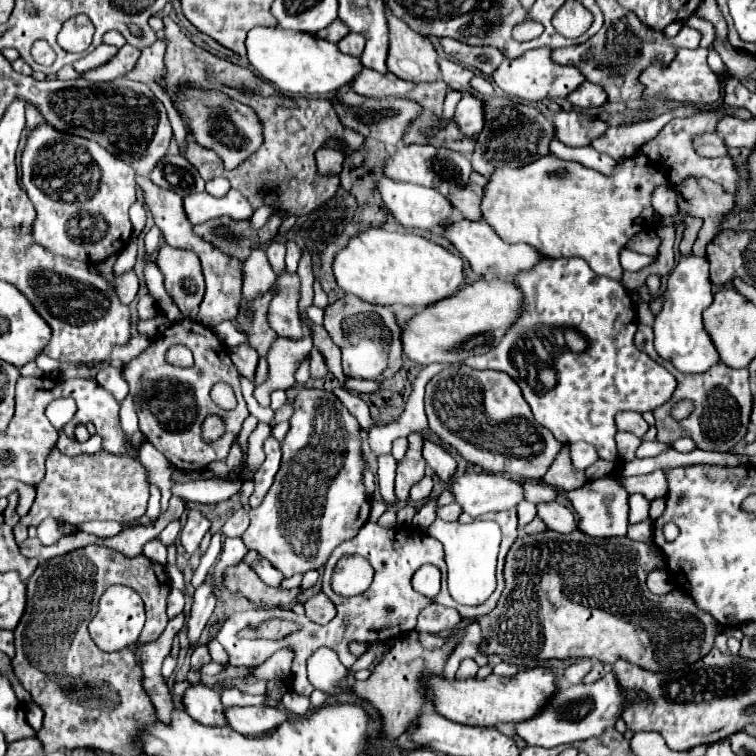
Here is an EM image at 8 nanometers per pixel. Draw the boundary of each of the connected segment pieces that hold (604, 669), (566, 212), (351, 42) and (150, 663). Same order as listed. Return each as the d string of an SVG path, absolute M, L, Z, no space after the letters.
M595 662L591 672L585 676L585 682L595 682L599 678L603 678L607 672L611 672L611 666L609 664L603 664L603 662Z
M695 116L689 120L673 120L669 122L653 140L649 140L645 144L645 150L649 150L649 146L653 146L655 156L649 156L645 152L637 152L633 158L623 160L619 164L619 170L615 174L613 180L609 180L607 176L585 168L577 162L565 162L557 156L543 156L541 160L521 166L521 168L501 168L495 170L485 184L485 198L481 198L481 212L483 212L483 220L499 234L501 240L505 242L523 242L533 246L537 252L541 252L541 256L549 256L549 258L569 258L569 256L579 256L583 258L593 272L597 274L605 274L613 280L619 280L623 274L623 268L619 266L619 248L625 248L625 242L629 242L629 238L639 232L641 224L645 222L645 210L651 210L651 200L649 194L655 186L663 184L663 186L671 186L671 180L675 180L675 184L679 184L679 180L683 180L685 176L707 176L709 180L715 180L717 184L721 184L727 192L735 192L735 184L739 180L733 160L731 158L701 158L695 154L693 146L691 146L691 138L695 134L701 132L713 132L715 124L721 120L723 116Z
M347 34L341 42L339 42L339 50L345 54L353 54L355 58L361 56L361 50L365 50L365 38L361 34Z
M183 614L175 616L173 620L169 620L167 628L163 630L163 634L157 640L145 642L145 644L137 646L137 650L135 650L137 666L143 672L143 688L155 706L157 718L161 718L163 722L169 722L169 712L173 710L173 702L171 702L167 684L161 678L161 666L163 666L163 660L171 652L173 636L183 628L183 624L185 624L185 616Z

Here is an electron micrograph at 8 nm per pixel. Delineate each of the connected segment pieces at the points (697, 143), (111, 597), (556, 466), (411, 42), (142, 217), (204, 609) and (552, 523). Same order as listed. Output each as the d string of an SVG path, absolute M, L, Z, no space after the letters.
M704 133L693 138L693 145L697 154L705 156L725 156L727 148L717 133Z
M111 586L105 590L105 594L99 600L99 610L95 620L91 620L89 624L89 634L101 650L117 652L137 644L143 624L145 624L145 610L143 610L143 600L139 598L139 594L129 586Z
M563 446L561 454L557 456L557 460L551 464L551 468L547 470L547 474L543 476L543 482L553 484L555 488L561 488L561 490L569 492L569 490L581 488L587 482L587 478L585 478L583 472L573 470L571 458L569 458L569 448Z
M387 10L389 20L389 56L387 68L407 82L437 82L439 64L437 52L429 38L413 32L405 22Z
M135 202L130 210L129 217L133 227L133 236L138 236L144 229L147 219L147 209L142 202Z
M203 582L193 594L193 606L187 622L189 640L197 640L201 636L209 616L213 614L213 608L215 608L215 586L209 582Z
M541 502L537 504L537 516L547 524L547 528L569 534L577 528L577 520L571 514L569 508L557 504L557 502Z

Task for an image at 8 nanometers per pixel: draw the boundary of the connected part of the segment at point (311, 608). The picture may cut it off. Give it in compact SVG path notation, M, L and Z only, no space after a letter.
M317 592L313 594L305 604L305 616L317 624L327 624L335 618L333 614L333 604L331 600L323 594L323 592Z

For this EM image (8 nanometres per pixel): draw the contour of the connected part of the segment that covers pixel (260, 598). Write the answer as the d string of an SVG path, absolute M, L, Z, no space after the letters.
M237 564L225 570L223 576L223 586L229 588L231 592L241 592L247 596L253 604L259 608L287 608L293 604L297 594L301 592L299 588L293 590L281 590L281 588L271 588L265 582L259 580L259 576L247 566L247 564Z

